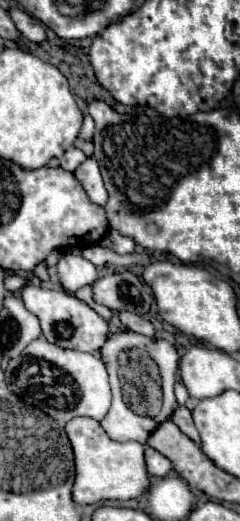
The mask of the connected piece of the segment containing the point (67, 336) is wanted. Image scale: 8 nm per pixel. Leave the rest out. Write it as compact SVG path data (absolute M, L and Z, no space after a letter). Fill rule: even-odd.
M24 286L22 288L22 300L24 300L26 310L30 310L42 322L44 338L56 346L92 354L92 352L98 352L110 336L108 322L102 316L98 316L86 302L78 300L74 294L70 294L66 290L60 290L60 288L48 290L48 288L40 288L40 286Z

